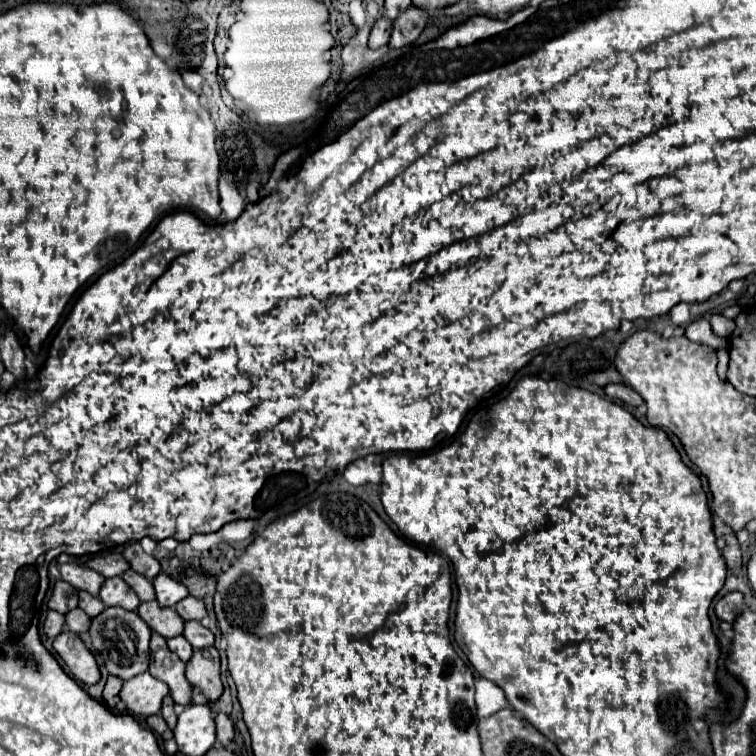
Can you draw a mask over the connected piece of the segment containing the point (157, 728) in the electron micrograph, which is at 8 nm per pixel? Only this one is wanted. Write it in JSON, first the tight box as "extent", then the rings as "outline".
{"extent":[146,715,172,741],"outline":[[[152,715],[152,717],[148,717],[146,723],[148,723],[148,727],[150,727],[154,733],[158,733],[164,741],[168,741],[168,739],[172,737],[172,731],[168,729],[166,721],[164,721],[160,715]]]}

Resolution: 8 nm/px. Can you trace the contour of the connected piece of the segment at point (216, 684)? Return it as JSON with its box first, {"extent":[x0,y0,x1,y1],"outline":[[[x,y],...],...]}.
{"extent":[186,647,222,701],"outline":[[[216,647],[196,649],[192,659],[186,663],[188,681],[198,687],[210,701],[216,701],[222,695],[220,679],[220,653]]]}

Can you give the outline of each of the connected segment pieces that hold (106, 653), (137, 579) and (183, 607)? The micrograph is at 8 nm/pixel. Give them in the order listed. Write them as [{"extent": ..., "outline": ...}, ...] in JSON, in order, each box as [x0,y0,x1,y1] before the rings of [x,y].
[{"extent":[90,607,152,679],"outline":[[[108,607],[98,617],[92,619],[90,625],[90,637],[96,651],[102,655],[106,669],[110,675],[116,675],[120,679],[132,679],[144,671],[148,671],[150,663],[150,641],[152,629],[136,615],[134,611],[126,611],[122,607]]]},{"extent":[122,569,156,601],"outline":[[[128,569],[128,571],[122,575],[122,579],[136,591],[136,595],[140,597],[140,601],[152,601],[152,599],[156,599],[156,591],[152,589],[152,581],[146,579],[144,575]]]},{"extent":[176,597,206,621],"outline":[[[186,597],[182,599],[178,605],[176,605],[176,611],[178,615],[184,619],[184,621],[202,621],[206,617],[206,609],[204,609],[204,603],[196,597]]]}]

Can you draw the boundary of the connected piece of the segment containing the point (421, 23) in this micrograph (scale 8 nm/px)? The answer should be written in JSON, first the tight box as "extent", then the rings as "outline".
{"extent":[390,5,428,49],"outline":[[[410,5],[404,13],[400,13],[394,19],[390,47],[402,49],[402,47],[412,45],[418,39],[418,35],[422,33],[422,29],[426,27],[426,23],[428,23],[428,17],[424,17],[424,13],[420,13],[420,9],[416,9],[416,5]]]}

